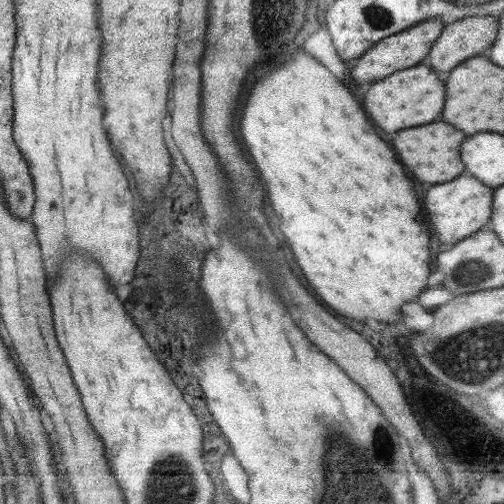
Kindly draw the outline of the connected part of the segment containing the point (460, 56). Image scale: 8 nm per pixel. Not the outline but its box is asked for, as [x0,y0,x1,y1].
[425,15,499,72]

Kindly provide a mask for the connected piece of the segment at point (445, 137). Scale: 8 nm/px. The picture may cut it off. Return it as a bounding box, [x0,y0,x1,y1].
[394,122,466,184]

